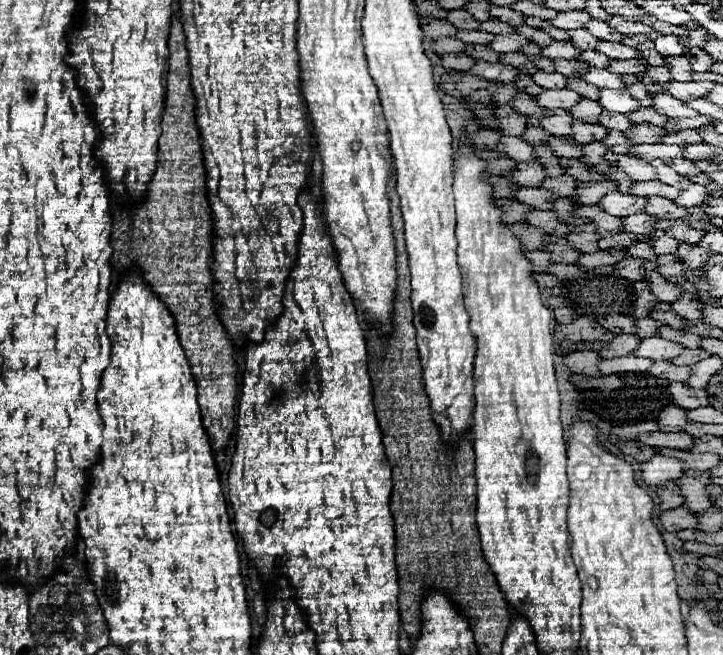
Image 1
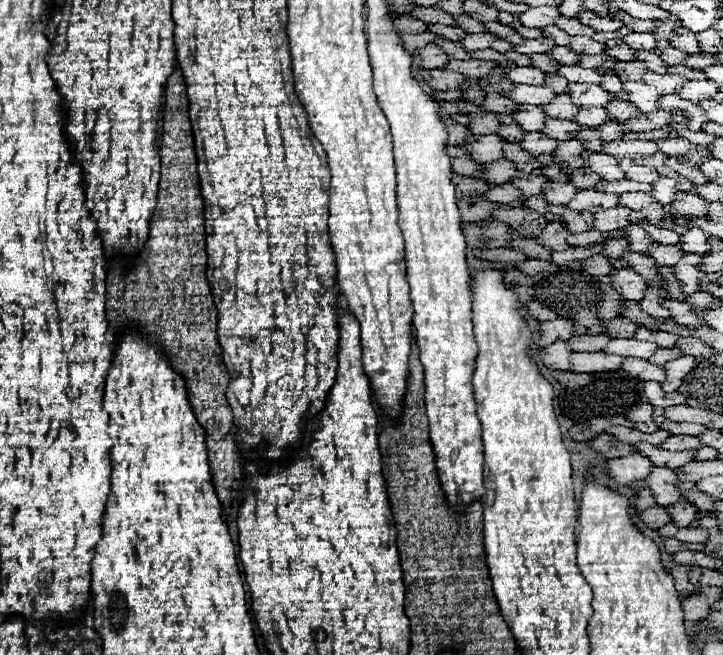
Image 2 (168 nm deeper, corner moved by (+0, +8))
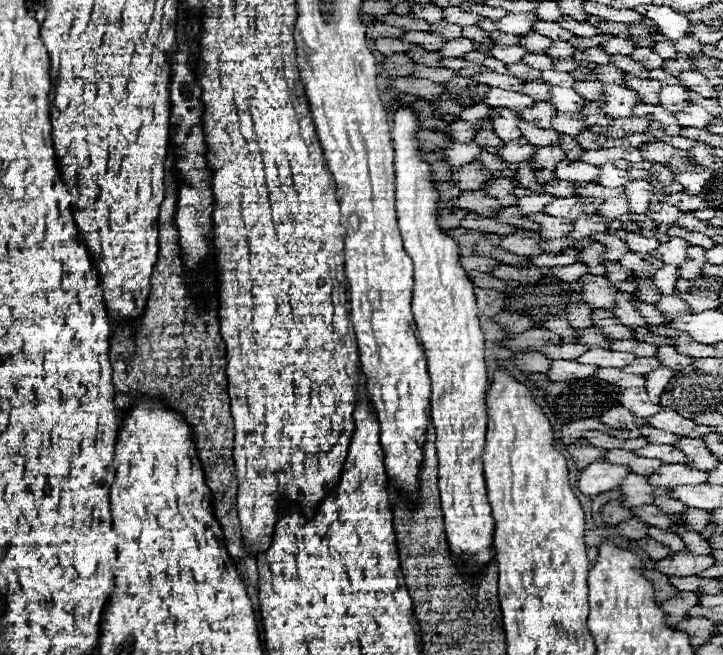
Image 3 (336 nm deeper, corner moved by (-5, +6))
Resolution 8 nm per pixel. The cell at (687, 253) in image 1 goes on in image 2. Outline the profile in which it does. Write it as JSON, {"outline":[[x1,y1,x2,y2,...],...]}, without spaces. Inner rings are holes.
{"outline":[[653,243,653,247,649,247,647,253,655,257,657,265,669,265,669,267,673,267,677,261,681,261,681,257,685,257,685,253,677,245,659,245,659,243]]}

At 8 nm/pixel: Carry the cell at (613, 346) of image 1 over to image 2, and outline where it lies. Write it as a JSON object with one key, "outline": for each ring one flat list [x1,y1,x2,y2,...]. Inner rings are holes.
{"outline":[[601,333,601,335,577,335,577,337,569,339,569,347,573,351,603,351,611,339,613,337,609,337,607,333]]}

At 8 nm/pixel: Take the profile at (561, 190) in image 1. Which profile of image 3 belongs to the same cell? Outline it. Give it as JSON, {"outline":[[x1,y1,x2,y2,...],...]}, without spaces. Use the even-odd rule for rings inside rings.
{"outline":[[500,177,500,179,490,179,490,181,486,181,484,187,482,187,482,191,484,191,486,195,498,199,498,203,500,203,502,207,508,207,508,205,516,205,516,201,518,201,518,199,510,193,514,187,516,187,514,179,510,179,510,177]]}

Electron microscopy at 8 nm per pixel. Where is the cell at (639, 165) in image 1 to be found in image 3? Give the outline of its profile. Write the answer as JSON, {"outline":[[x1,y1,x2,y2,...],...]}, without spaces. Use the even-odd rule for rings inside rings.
{"outline":[[560,161,554,167,554,175,562,181,572,181,572,183,586,183,594,181,598,177,600,169,582,161]]}

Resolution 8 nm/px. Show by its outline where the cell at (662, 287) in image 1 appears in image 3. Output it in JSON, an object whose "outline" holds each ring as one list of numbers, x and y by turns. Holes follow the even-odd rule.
{"outline":[[582,275,582,303,594,307,594,309,610,309,614,305,614,295,618,293,612,283,606,281,606,277,596,275]]}

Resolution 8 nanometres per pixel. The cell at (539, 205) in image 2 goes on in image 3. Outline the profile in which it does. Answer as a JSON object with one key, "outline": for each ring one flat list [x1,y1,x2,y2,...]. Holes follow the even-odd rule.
{"outline":[[504,207,504,209,500,209,498,215,496,215,496,219,500,223,508,223,508,225,512,225,516,229,538,231,538,225,536,223,532,223,532,221,528,221,528,219,524,219,524,217,518,215,518,207]]}

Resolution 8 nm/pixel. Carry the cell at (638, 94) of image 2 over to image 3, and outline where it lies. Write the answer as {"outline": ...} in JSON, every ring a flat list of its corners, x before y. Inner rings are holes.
{"outline":[[604,85,602,95,602,113,608,117,628,117,632,115,632,107,638,103,638,95,634,91,626,91,622,85]]}

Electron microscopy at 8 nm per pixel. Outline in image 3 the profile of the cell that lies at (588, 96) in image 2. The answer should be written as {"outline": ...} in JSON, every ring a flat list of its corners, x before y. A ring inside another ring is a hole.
{"outline":[[550,87,550,103,556,111,580,111,582,105,586,103,574,89,566,87]]}

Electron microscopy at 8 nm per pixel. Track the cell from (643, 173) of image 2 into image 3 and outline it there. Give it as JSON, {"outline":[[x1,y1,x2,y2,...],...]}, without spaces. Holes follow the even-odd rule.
{"outline":[[604,163,600,167,600,175,598,175,598,179,594,183,602,185,602,187,622,187,628,181,630,181,628,171,622,171,622,169,614,167,612,163]]}

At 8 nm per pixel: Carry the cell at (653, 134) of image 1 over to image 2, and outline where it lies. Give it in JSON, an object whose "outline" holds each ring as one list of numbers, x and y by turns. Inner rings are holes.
{"outline":[[607,121,603,127,599,127,599,131,601,131,601,141,611,141,611,139,623,139,625,137,623,125,615,123,615,121]]}

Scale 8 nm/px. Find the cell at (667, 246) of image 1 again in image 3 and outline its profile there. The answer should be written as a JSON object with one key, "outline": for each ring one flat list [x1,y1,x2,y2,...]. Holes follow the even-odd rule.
{"outline":[[596,233,592,235,594,241,604,245,604,259,606,261,616,261,622,255,626,255,630,249,624,245,624,241,620,241,616,235,608,235,608,233]]}

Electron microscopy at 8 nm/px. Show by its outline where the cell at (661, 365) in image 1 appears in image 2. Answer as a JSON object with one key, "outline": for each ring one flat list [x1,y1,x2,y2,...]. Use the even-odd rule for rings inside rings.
{"outline":[[637,357,625,359,625,363,621,365,621,369,627,371,631,377,643,379,643,381,661,381,663,383,665,377,667,377,663,365,655,365,655,363,649,363,649,361,641,361]]}

